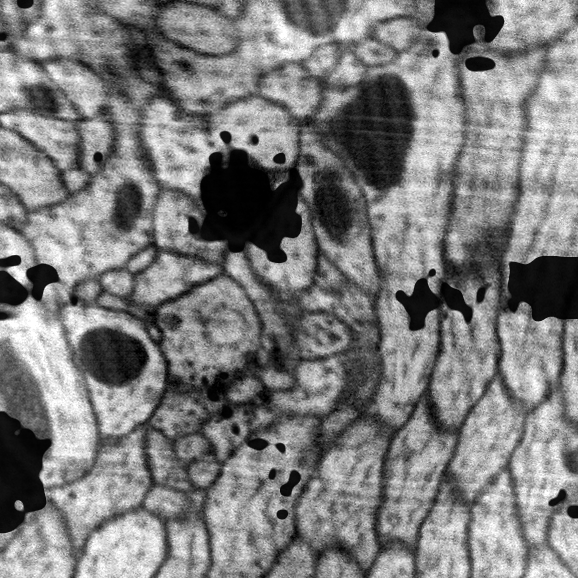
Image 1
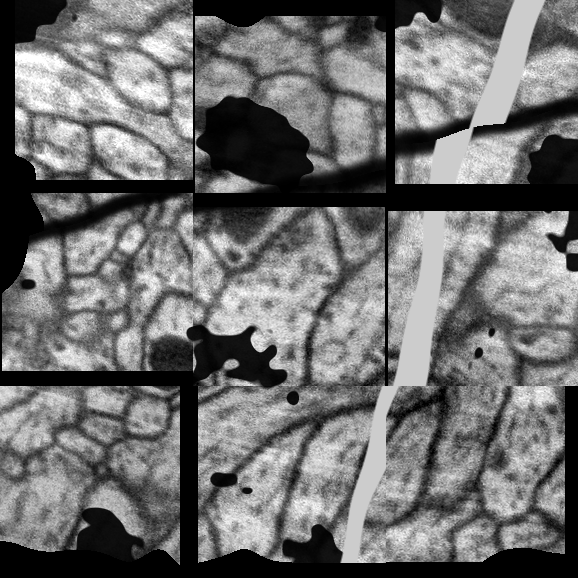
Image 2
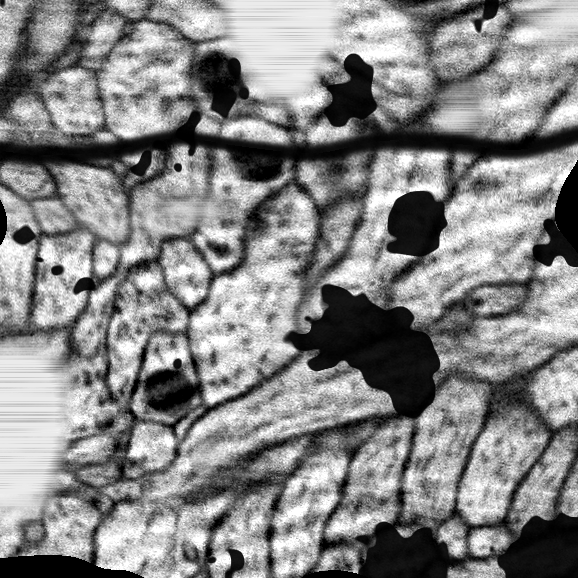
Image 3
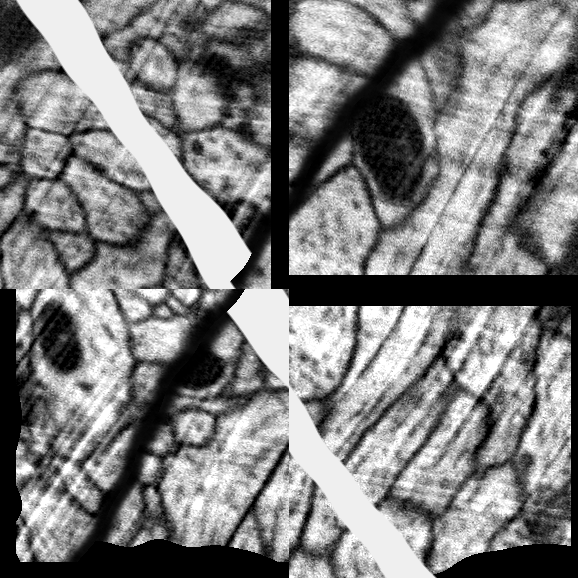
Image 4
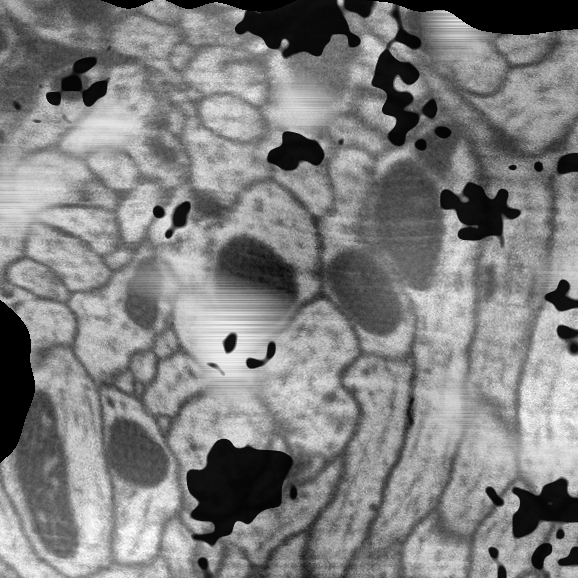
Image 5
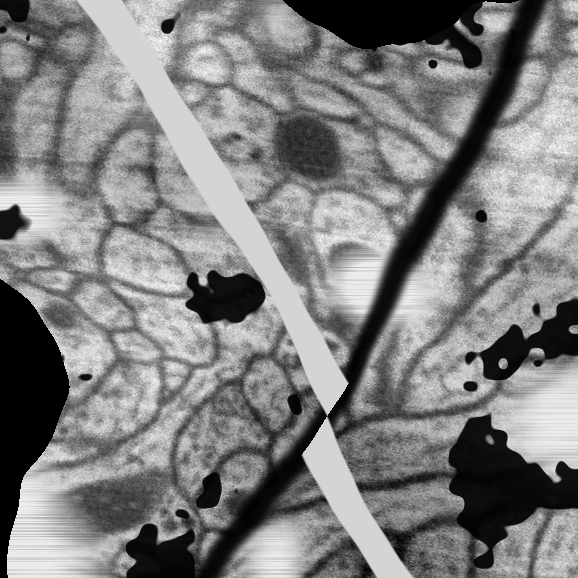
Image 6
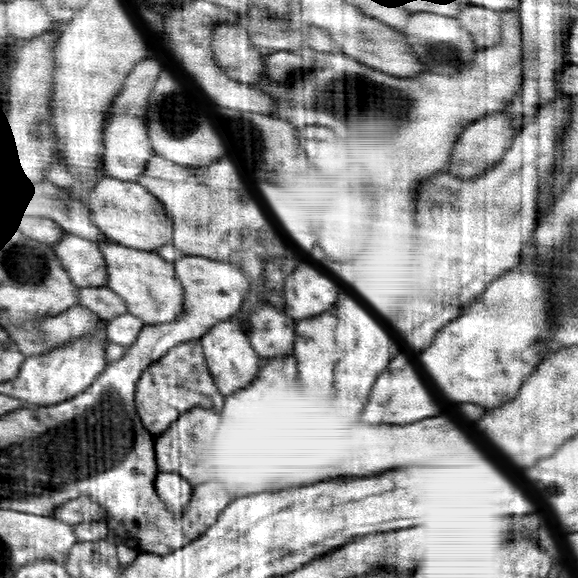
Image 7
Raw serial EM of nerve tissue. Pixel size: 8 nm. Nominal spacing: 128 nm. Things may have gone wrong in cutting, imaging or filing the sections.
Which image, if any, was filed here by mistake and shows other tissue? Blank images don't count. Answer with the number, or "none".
none

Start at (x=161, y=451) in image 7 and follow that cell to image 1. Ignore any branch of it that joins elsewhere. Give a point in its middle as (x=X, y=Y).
(x=215, y=330)

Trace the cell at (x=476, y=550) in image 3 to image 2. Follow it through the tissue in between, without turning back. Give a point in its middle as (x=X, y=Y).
(x=534, y=532)

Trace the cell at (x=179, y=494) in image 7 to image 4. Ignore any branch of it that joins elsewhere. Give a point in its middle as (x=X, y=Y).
(x=195, y=427)

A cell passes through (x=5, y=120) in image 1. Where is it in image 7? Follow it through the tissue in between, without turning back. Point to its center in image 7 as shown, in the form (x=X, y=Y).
(x=124, y=210)

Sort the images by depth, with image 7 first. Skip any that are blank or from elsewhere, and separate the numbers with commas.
7, 6, 3, 2, 4, 5, 1

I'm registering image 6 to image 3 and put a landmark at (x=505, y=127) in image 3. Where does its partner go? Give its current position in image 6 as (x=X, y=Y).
(x=557, y=158)

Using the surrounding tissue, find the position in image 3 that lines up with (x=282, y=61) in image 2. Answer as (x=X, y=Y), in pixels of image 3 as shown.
(x=214, y=26)

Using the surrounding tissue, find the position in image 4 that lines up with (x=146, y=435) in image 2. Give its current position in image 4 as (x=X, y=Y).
(x=188, y=442)

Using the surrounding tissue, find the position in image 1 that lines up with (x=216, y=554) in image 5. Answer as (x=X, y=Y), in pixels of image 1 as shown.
(x=184, y=449)

